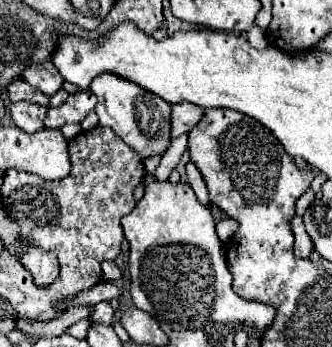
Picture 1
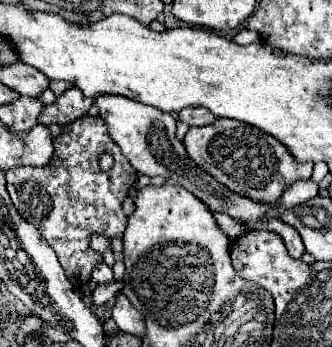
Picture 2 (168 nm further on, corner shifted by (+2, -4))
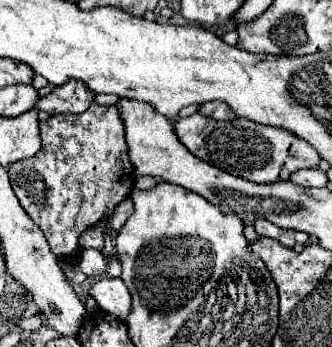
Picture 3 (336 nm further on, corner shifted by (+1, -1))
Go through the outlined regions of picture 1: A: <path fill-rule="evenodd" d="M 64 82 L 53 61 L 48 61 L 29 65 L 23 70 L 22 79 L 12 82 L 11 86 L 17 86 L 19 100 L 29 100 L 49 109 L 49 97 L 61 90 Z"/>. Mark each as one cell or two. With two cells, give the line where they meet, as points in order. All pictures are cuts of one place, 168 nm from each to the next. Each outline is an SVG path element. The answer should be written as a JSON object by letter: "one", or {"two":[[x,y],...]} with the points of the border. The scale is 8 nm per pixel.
{"A":{"two":[[21,79],[24,79],[50,96]]}}

